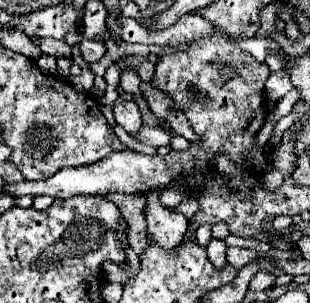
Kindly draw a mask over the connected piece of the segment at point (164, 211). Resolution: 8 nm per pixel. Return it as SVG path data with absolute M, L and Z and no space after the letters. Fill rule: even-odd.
M150 191L146 197L146 221L152 241L166 253L174 253L178 245L184 241L188 221L182 213L174 213L168 207L162 207L158 203L158 191Z

